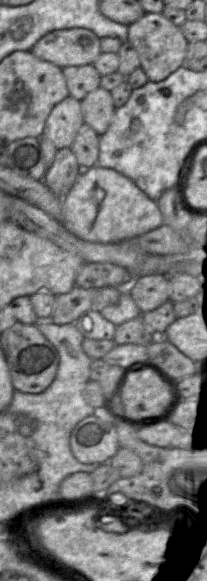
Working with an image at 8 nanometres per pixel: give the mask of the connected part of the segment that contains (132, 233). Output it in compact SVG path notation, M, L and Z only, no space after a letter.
M96 164L82 168L70 191L61 197L63 227L87 242L114 243L136 238L164 223L157 201L118 171Z

